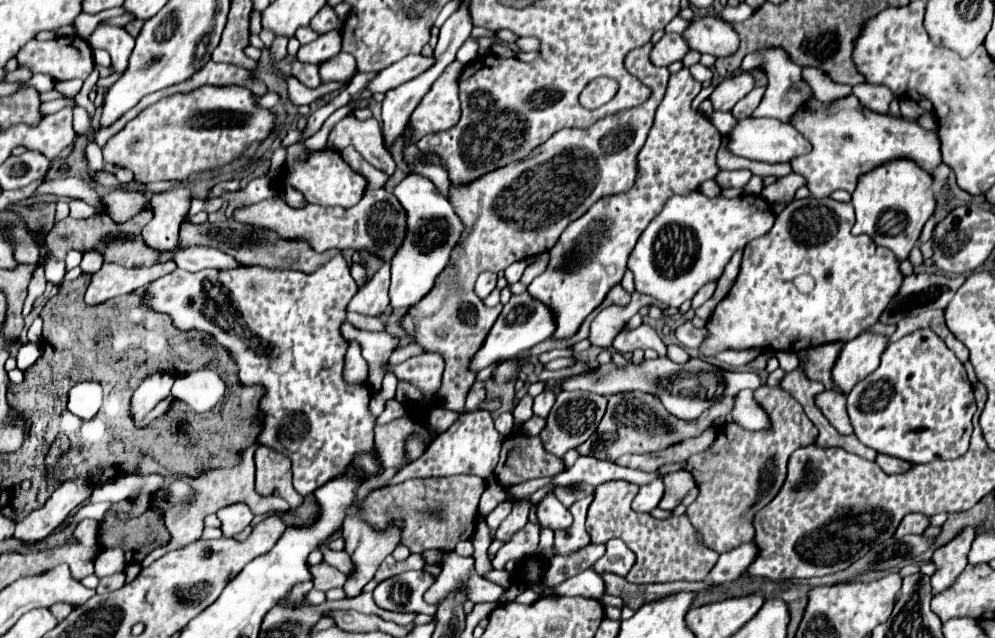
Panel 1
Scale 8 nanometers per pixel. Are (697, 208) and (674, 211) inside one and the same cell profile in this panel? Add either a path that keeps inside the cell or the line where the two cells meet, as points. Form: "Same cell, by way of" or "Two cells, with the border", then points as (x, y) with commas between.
Same cell, by way of (685, 206)

